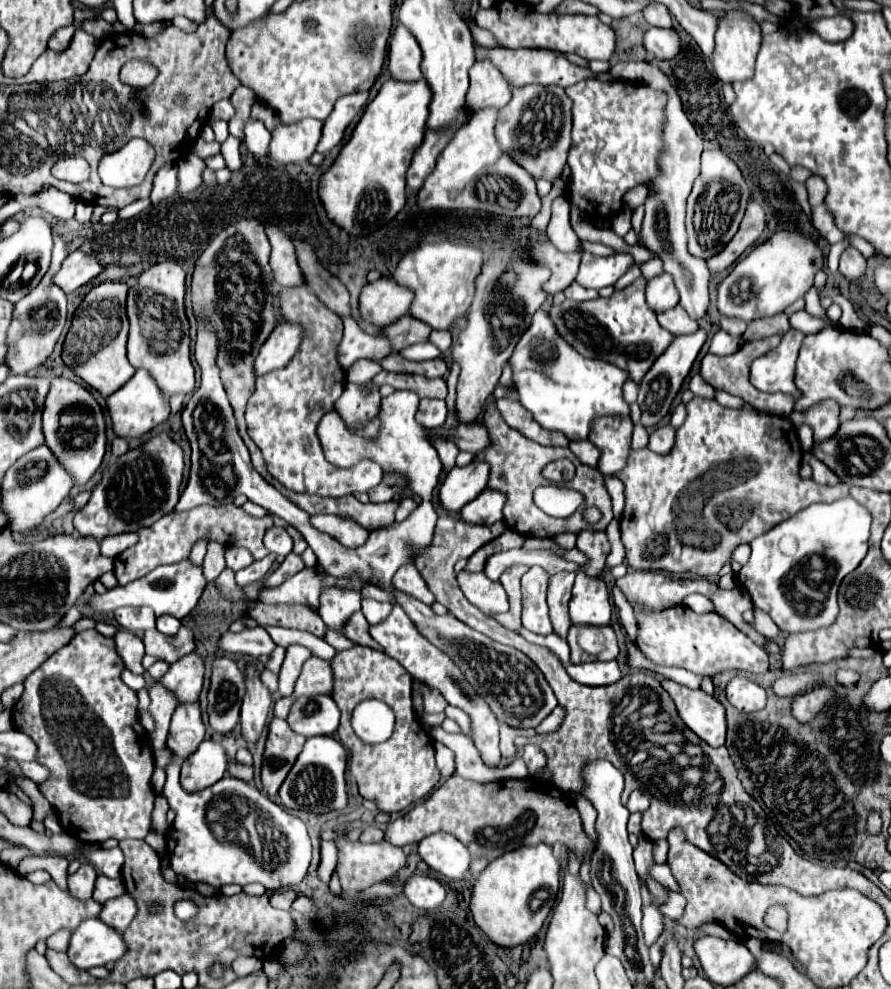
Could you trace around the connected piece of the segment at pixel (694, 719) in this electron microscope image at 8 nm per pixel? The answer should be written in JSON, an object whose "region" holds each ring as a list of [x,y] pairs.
{"region":[[[661,681],[673,697],[683,723],[695,731],[711,747],[721,747],[727,735],[727,719],[723,705],[705,691],[691,691],[675,681]]]}

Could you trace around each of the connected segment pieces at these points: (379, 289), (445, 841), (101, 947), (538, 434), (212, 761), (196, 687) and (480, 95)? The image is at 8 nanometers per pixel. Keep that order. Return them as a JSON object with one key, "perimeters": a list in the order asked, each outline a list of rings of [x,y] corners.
{"perimeters":[[[[391,277],[367,283],[359,297],[361,317],[373,325],[387,327],[403,317],[413,303],[413,291],[397,285]]],[[[433,833],[425,837],[419,843],[419,855],[433,871],[449,879],[465,879],[473,861],[469,849],[449,833]]],[[[99,919],[83,921],[83,925],[79,925],[79,929],[71,935],[69,943],[69,959],[79,969],[91,969],[119,961],[123,955],[127,955],[127,951],[129,949],[123,933]]],[[[497,399],[497,409],[511,429],[517,429],[519,433],[523,433],[529,439],[533,439],[541,445],[553,445],[553,447],[567,447],[569,445],[569,439],[563,433],[543,429],[531,417],[531,413],[527,413],[527,409],[523,409],[523,405],[519,405],[517,399]]],[[[203,741],[199,749],[183,761],[181,785],[187,791],[199,791],[217,783],[229,767],[227,751],[215,741]]],[[[191,653],[171,665],[169,671],[159,679],[159,683],[175,695],[177,705],[189,705],[195,703],[199,697],[199,691],[203,687],[203,673],[203,659]]],[[[489,59],[477,61],[469,69],[469,79],[471,79],[471,87],[467,93],[467,103],[475,111],[485,107],[501,109],[511,101],[511,85]]]]}

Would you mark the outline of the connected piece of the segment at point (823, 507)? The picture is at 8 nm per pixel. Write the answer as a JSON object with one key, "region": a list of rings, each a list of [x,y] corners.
{"region":[[[851,495],[833,503],[813,503],[793,517],[781,521],[767,533],[751,541],[751,557],[737,573],[739,585],[751,595],[755,607],[767,611],[777,627],[785,633],[811,631],[827,627],[837,617],[837,589],[851,571],[867,555],[867,541],[871,535],[871,513],[867,507],[857,503]]]}

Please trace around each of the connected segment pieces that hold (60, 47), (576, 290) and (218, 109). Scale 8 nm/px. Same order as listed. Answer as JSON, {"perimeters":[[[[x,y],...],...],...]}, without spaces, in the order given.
{"perimeters":[[[[69,25],[69,27],[63,27],[61,31],[57,31],[55,33],[55,37],[51,39],[51,45],[49,45],[49,49],[53,49],[53,51],[65,51],[67,47],[69,47],[69,43],[71,43],[71,39],[73,39],[73,33],[75,33],[75,25]]],[[[573,283],[573,285],[569,285],[569,289],[565,291],[565,297],[567,297],[567,299],[573,299],[573,301],[589,301],[589,299],[599,297],[599,293],[593,291],[593,289],[583,289],[581,285]]],[[[229,99],[218,101],[211,109],[211,117],[229,121],[235,115],[235,109]]]]}

